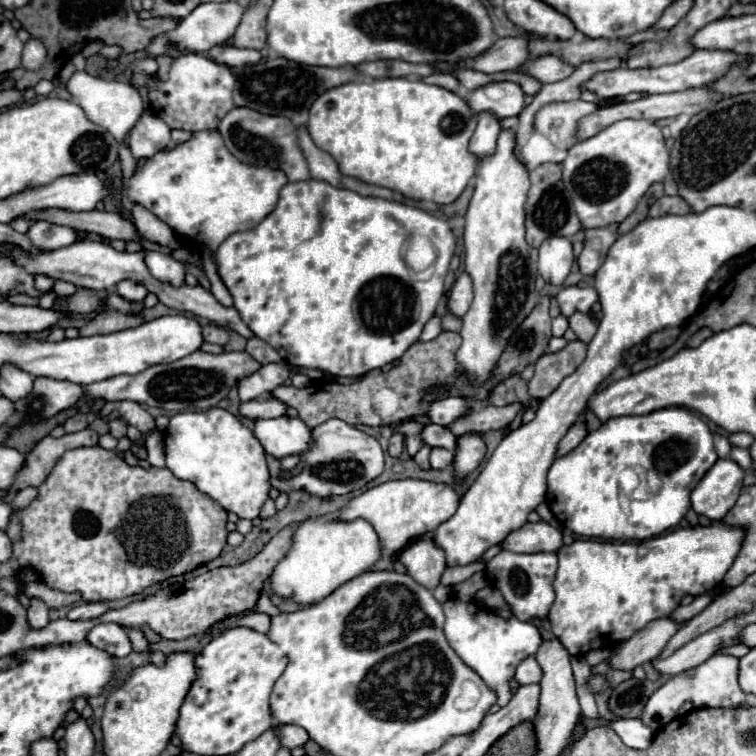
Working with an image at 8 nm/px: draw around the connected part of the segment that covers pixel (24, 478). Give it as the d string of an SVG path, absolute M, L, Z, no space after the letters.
M84 428L80 432L66 434L62 438L52 438L52 436L42 438L26 456L26 466L24 470L20 470L16 486L8 490L8 496L6 496L8 502L14 498L18 490L26 486L34 486L34 488L42 486L66 450L74 450L80 446L96 446L96 444L98 444L98 432L92 428Z

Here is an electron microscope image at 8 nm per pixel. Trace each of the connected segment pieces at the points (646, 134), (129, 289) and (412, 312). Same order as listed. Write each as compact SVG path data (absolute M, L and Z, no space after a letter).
M618 120L608 128L600 130L596 136L580 140L576 146L568 150L568 158L562 162L562 178L566 184L566 192L574 202L576 214L580 218L582 228L602 228L610 224L620 224L628 214L632 214L646 194L646 190L654 182L662 182L670 172L670 152L666 148L666 140L662 128L656 122L648 120Z
M122 280L120 284L116 284L116 294L120 294L122 298L130 300L130 302L142 302L148 294L148 290L132 280Z
M304 180L304 182L288 182L280 190L280 200L274 212L268 214L258 226L246 232L236 232L228 236L214 252L214 264L218 268L222 282L232 294L234 308L240 312L244 324L254 332L254 336L270 344L288 364L296 368L324 370L332 376L358 378L370 370L382 368L384 364L398 360L420 338L424 324L434 314L436 304L444 292L444 278L446 278L454 248L456 248L456 242L452 234L452 224L448 220L442 220L424 210L412 208L408 204L390 202L382 198L364 198L352 190L336 190L334 186L328 186L328 182Z

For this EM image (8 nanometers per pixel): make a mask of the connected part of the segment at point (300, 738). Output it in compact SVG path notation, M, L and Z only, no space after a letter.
M278 724L274 726L274 732L276 736L280 738L280 744L288 750L296 748L296 746L304 746L308 742L308 732L300 726L284 726L284 724Z

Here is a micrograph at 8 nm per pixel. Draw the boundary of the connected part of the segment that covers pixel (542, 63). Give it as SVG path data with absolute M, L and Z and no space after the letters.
M542 56L542 58L534 60L534 62L528 60L526 66L528 66L528 74L538 78L542 84L564 80L576 70L574 64L564 62L560 56Z

